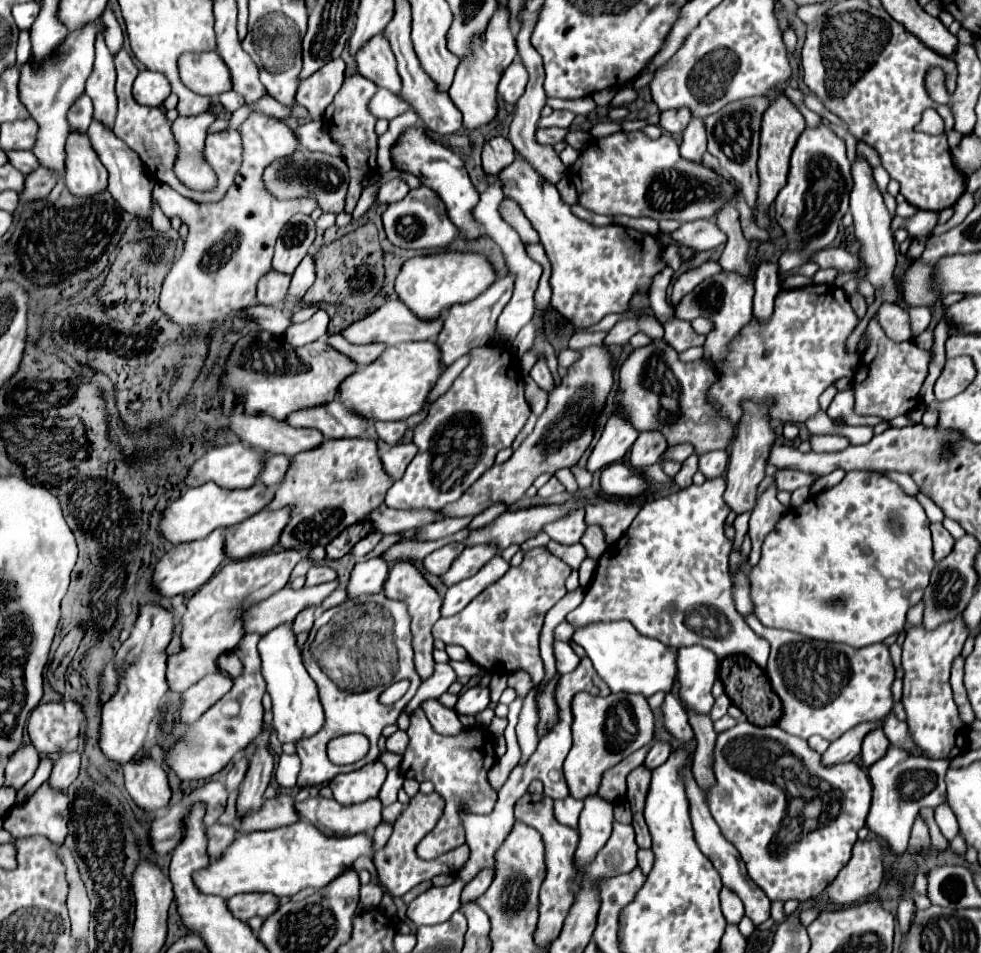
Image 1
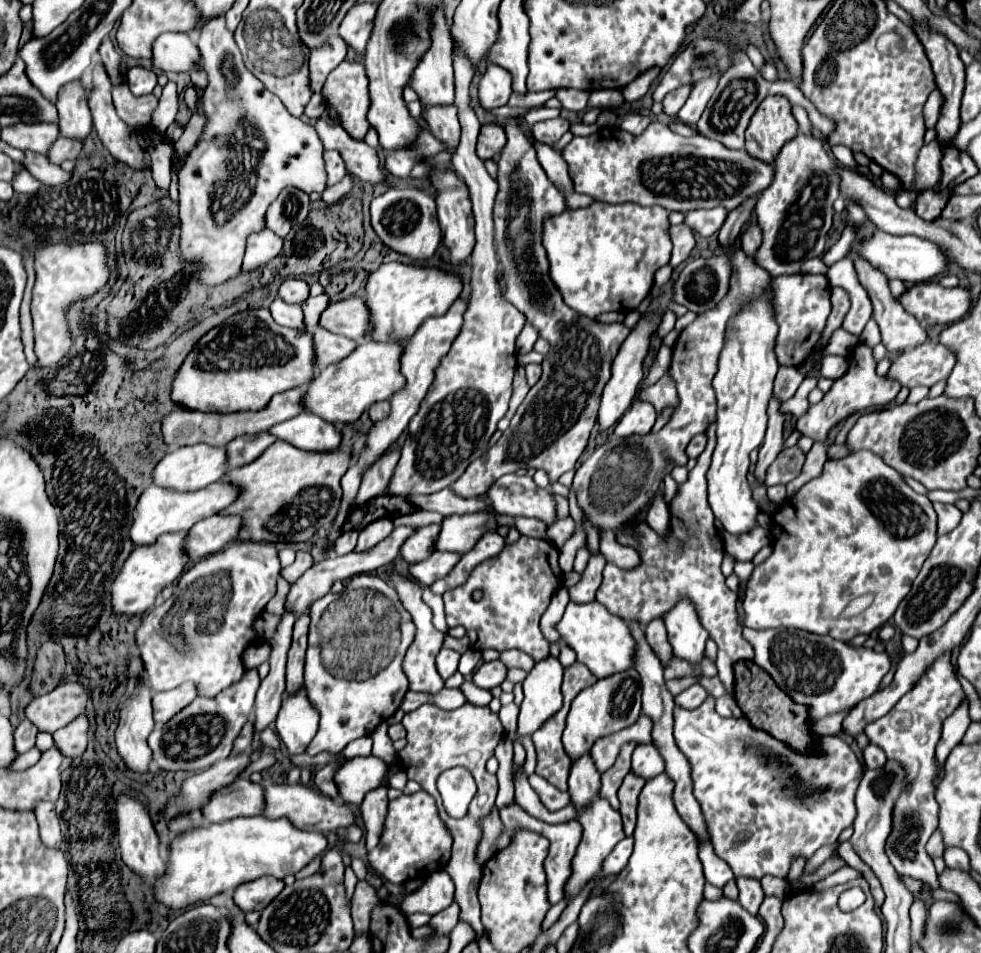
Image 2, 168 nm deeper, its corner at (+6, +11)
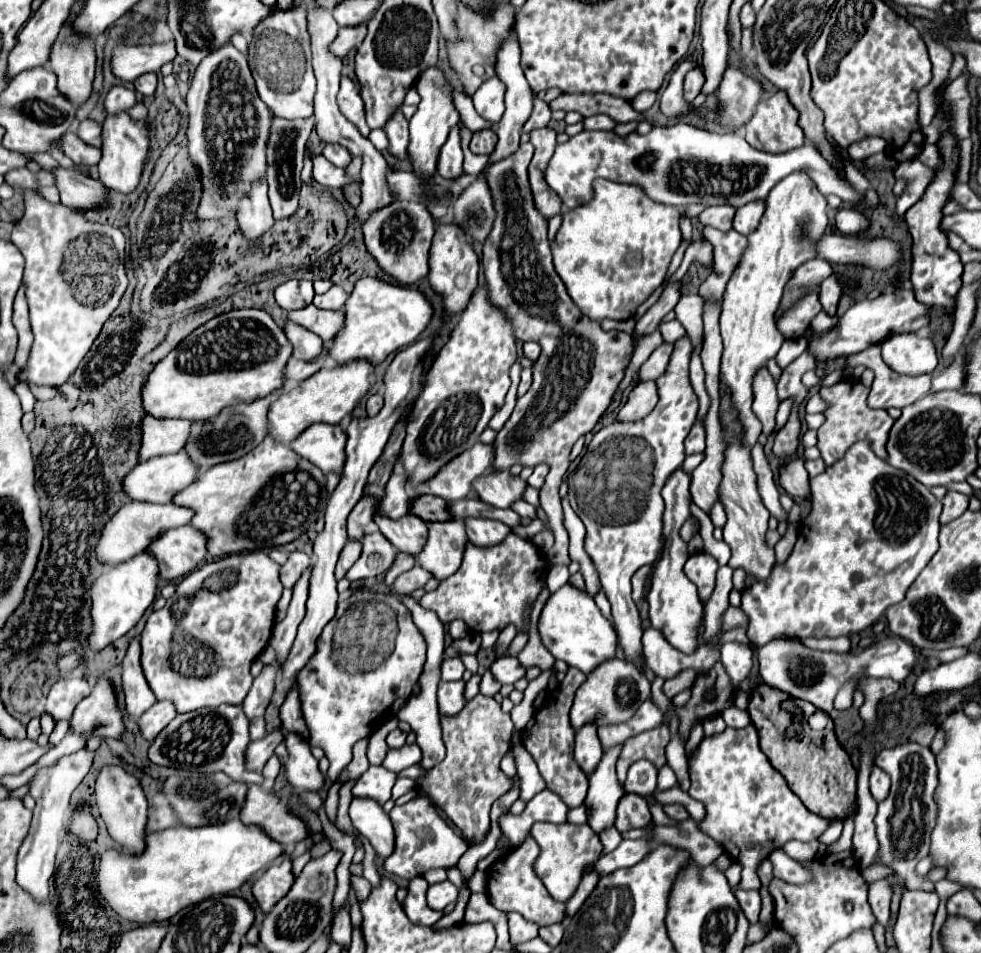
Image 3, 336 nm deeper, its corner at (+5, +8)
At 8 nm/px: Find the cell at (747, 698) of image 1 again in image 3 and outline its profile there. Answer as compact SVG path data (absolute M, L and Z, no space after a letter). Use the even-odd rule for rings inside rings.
M760 684L752 692L748 714L750 714L752 724L758 730L762 752L768 756L770 764L786 778L790 790L810 808L810 812L814 812L826 820L846 820L846 818L854 816L856 808L858 808L858 804L856 804L858 770L852 766L850 756L844 752L844 748L838 744L838 740L834 736L832 718L826 714L826 728L816 732L808 726L808 718L818 708L808 702L794 700L794 704L802 710L804 724L802 724L800 736L796 740L790 740L786 736L786 726L790 726L792 722L800 722L800 720L780 708L780 704L786 698L788 696L784 692L772 688L772 686L766 686L766 684Z

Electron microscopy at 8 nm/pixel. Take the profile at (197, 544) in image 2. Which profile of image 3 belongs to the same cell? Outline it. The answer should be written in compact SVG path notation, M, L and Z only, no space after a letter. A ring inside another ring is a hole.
M190 526L172 528L156 538L146 552L156 558L158 576L162 580L180 580L204 562L206 536Z

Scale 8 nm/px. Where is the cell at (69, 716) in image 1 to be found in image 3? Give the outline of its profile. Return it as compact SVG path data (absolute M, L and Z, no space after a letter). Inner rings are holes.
M72 676L56 682L46 698L46 712L54 716L54 720L70 720L76 704L84 700L92 692L92 684L84 676Z

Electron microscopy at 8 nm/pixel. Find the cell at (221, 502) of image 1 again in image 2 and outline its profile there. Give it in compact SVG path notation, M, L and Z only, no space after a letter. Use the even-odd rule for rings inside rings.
M221 479L207 489L199 489L195 493L175 493L175 489L159 489L157 485L151 485L149 489L143 491L137 503L137 517L133 521L129 537L137 545L149 545L155 543L155 539L161 533L171 533L171 531L189 531L197 521L217 515L219 511L227 509L235 497L239 497L239 487L231 485L229 481Z

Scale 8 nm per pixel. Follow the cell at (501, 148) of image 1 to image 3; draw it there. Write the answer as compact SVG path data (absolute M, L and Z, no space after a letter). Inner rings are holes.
M490 128L478 130L478 132L474 132L474 136L470 140L470 150L474 154L490 154L496 146L496 140L498 140L498 136L494 134L494 130L490 130Z

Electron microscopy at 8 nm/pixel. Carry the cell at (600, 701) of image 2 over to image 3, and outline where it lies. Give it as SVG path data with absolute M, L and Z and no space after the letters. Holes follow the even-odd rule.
M618 658L604 660L600 668L588 674L584 684L576 692L574 706L570 712L572 726L578 730L586 722L596 722L598 726L612 724L612 722L626 722L648 696L650 696L650 682L634 664L620 662Z

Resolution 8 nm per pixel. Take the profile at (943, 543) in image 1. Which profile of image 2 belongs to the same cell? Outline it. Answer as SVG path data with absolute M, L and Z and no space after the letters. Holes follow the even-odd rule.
M933 503L933 509L937 513L937 535L945 535L953 531L959 525L961 513L955 505L943 505L943 503Z

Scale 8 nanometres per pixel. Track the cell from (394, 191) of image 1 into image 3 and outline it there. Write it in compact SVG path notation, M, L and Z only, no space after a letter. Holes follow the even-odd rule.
M400 108L392 114L392 120L388 120L384 130L386 130L388 140L390 140L390 154L396 156L398 160L408 160L408 156L406 156L406 148L408 148L408 120L404 118Z

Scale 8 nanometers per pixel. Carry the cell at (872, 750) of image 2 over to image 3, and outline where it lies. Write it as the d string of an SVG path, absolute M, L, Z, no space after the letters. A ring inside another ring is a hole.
M872 768L872 774L870 774L870 794L872 798L876 798L876 802L882 802L890 792L890 778L888 774L884 774L884 770L880 768Z

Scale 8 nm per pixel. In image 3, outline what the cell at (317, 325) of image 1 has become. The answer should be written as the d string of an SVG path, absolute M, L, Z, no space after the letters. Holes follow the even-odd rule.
M332 286L326 294L314 296L314 304L322 310L340 310L346 300L348 300L348 294L340 286Z

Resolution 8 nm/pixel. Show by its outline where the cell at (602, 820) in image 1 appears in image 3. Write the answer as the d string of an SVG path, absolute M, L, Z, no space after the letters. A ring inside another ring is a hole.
M584 724L584 728L580 728L576 732L574 756L586 774L590 774L596 768L596 764L600 762L600 756L602 756L602 744L598 738L596 724Z

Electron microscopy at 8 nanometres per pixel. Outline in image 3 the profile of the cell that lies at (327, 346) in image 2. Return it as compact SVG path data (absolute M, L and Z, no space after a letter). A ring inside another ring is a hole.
M324 350L322 354L320 354L320 358L318 360L314 360L314 362L300 362L300 360L294 360L294 358L290 358L288 360L288 364L286 364L286 380L290 380L290 382L300 382L300 380L306 380L308 376L312 376L314 372L318 372L320 368L322 368L322 364L324 364L324 360L328 358L328 352Z

